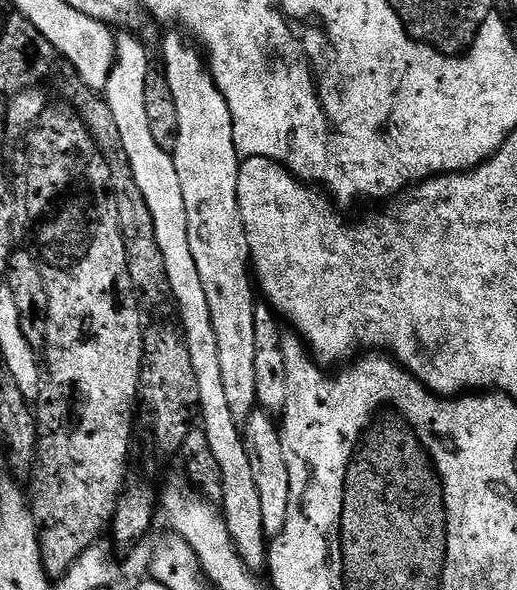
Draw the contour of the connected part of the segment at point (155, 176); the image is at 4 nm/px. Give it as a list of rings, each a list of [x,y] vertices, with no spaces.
[[[126,30],[117,33],[114,45],[114,69],[110,72],[104,95],[112,110],[112,118],[116,118],[116,127],[120,130],[120,142],[124,142],[124,154],[128,154],[128,162],[132,166],[136,186],[140,186],[140,194],[144,194],[144,202],[148,202],[148,210],[152,210],[152,226],[156,226],[156,242],[160,246],[162,255],[160,268],[166,271],[164,273],[166,286],[169,295],[174,295],[174,304],[178,307],[179,318],[182,319],[180,335],[186,342],[188,358],[192,358],[192,374],[196,374],[196,387],[200,389],[197,407],[200,413],[200,427],[208,438],[208,446],[212,446],[212,454],[220,466],[222,517],[228,526],[228,534],[244,563],[251,570],[265,569],[268,564],[268,537],[264,530],[264,517],[260,511],[260,494],[256,491],[256,481],[252,479],[252,462],[248,462],[243,429],[232,414],[232,406],[228,406],[228,394],[224,390],[224,382],[220,375],[220,350],[216,347],[216,332],[212,330],[212,316],[208,314],[208,298],[204,294],[200,273],[196,271],[196,262],[188,246],[188,214],[184,214],[184,194],[180,194],[180,174],[176,174],[173,155],[156,146],[156,138],[152,138],[152,130],[148,130],[148,110],[144,110],[144,78],[148,78],[152,60],[146,52],[149,52],[147,45],[143,44],[137,35]]]

